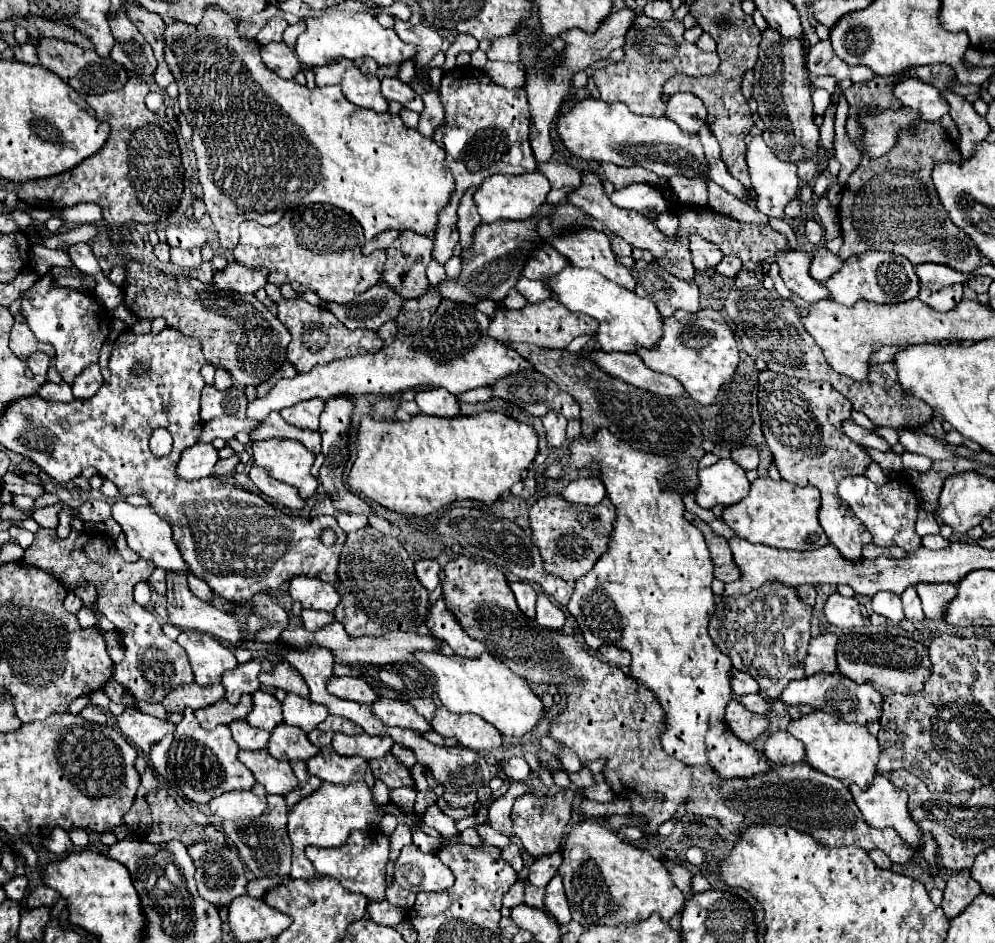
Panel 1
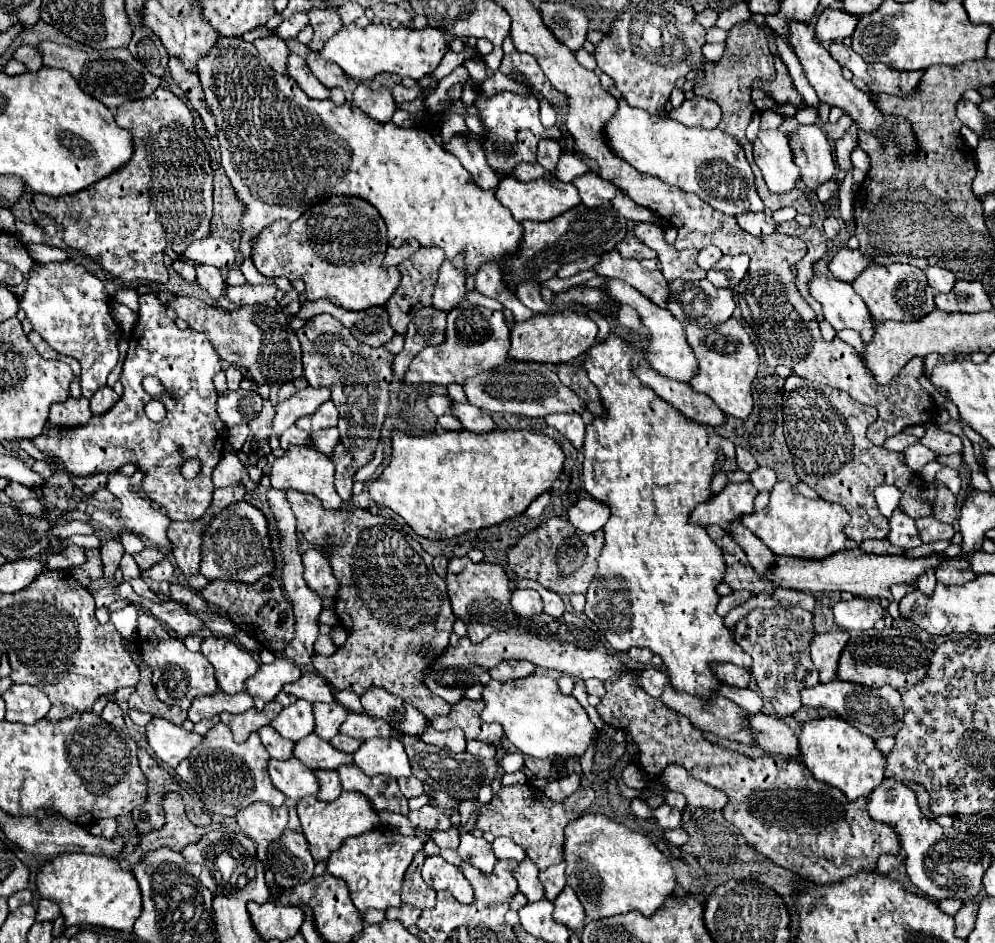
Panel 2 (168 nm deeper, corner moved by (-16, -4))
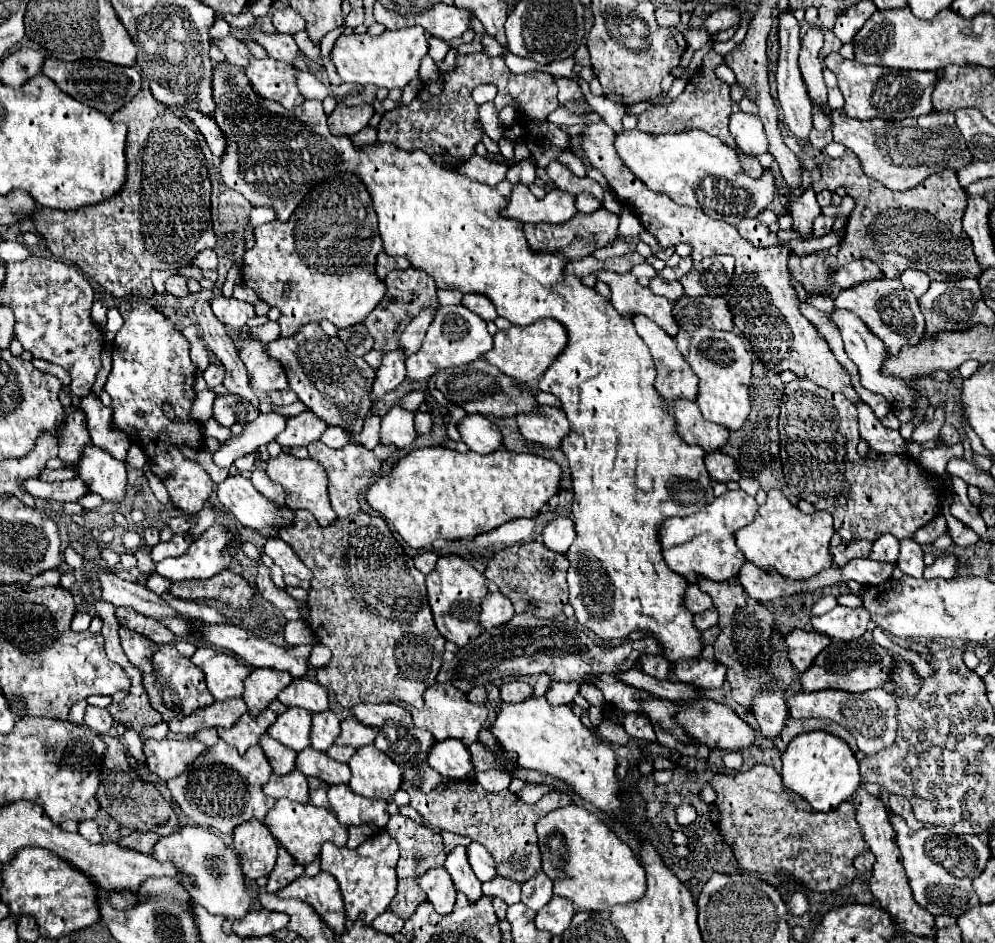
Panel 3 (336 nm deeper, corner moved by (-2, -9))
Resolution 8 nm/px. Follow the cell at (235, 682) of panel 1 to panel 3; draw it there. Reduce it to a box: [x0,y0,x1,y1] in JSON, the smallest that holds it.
[242,667,292,717]

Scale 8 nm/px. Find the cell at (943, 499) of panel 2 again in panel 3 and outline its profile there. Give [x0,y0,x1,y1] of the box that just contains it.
[912,513,946,545]

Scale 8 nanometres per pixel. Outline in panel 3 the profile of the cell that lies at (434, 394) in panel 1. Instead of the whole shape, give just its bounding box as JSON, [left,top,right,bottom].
[456,415,502,455]

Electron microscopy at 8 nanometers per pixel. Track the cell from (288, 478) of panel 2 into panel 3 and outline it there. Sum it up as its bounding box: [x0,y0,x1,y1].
[266,453,336,527]

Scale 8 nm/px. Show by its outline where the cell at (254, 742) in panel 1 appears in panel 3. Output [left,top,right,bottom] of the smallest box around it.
[260,733,296,775]

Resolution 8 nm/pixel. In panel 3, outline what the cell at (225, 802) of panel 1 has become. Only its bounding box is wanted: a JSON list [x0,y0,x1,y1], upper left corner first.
[232,819,278,879]

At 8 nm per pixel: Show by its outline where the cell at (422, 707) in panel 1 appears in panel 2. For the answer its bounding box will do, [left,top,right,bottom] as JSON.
[286,490,456,720]

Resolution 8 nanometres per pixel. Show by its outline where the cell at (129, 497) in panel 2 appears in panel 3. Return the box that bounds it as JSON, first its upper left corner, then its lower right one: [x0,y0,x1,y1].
[78,445,126,505]

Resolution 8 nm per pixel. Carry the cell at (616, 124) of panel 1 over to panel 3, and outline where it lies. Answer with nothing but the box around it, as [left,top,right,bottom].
[616,129,774,225]

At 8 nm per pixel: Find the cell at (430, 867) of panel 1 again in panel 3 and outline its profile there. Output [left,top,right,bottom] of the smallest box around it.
[416,867,456,915]

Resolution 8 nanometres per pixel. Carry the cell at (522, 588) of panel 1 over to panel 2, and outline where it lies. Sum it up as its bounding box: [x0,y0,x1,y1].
[512,590,542,618]

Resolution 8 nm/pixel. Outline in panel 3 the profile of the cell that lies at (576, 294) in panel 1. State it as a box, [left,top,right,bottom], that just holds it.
[632,315,698,401]

